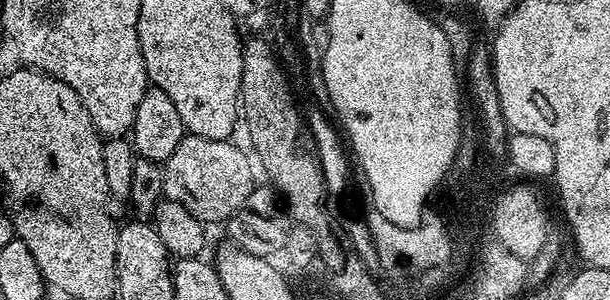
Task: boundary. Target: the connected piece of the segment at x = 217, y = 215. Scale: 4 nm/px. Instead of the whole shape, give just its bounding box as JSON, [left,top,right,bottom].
[159,134,255,225]

